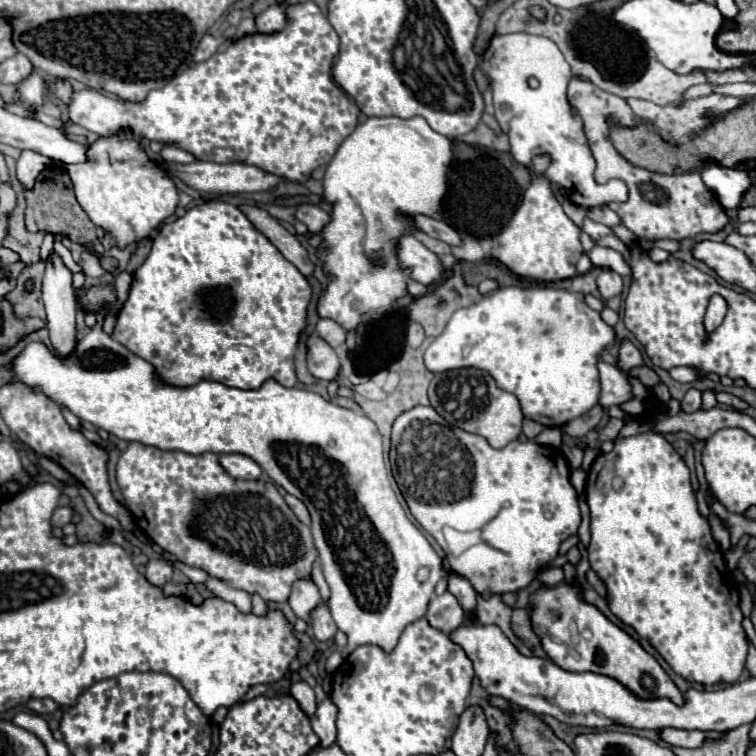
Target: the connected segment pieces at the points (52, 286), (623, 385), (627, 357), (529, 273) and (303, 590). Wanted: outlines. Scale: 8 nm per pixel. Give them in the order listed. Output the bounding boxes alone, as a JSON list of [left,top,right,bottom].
[[43,254,75,356],[599,360,633,408],[619,342,643,374],[491,154,583,282],[289,580,321,624]]

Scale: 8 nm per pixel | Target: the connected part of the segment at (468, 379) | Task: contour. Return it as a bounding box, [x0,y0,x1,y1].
[429,368,523,448]

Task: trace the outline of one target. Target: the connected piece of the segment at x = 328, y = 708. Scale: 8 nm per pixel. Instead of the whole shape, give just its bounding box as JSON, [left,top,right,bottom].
[311,698,337,746]

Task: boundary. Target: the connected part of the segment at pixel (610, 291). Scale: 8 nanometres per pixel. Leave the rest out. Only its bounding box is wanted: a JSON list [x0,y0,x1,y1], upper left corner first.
[597,268,623,300]

